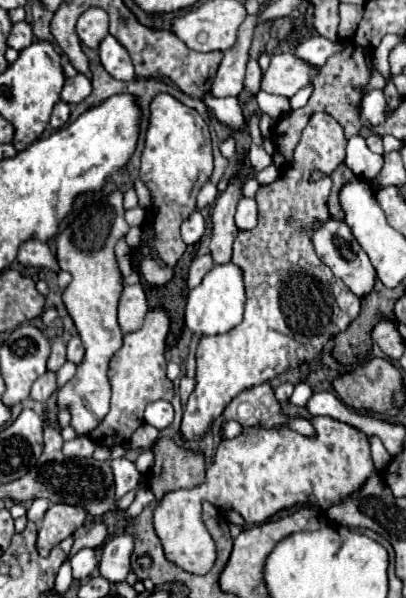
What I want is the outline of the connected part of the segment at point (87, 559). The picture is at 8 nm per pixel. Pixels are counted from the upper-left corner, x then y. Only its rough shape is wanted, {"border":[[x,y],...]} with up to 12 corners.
{"border":[[82,549],[70,559],[74,579],[96,571],[94,549]]}

